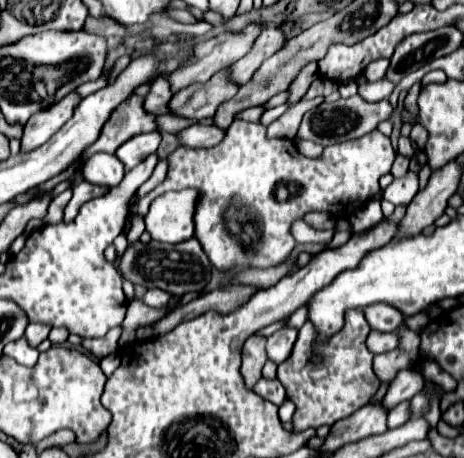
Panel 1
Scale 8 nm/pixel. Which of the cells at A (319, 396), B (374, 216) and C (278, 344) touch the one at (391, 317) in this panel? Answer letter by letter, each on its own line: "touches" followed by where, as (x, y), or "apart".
A: touches (366, 319)
B: apart
C: apart

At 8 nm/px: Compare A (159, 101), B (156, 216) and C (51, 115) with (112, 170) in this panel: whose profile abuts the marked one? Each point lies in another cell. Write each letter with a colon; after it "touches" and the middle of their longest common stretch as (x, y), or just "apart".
A: apart
B: apart
C: apart

